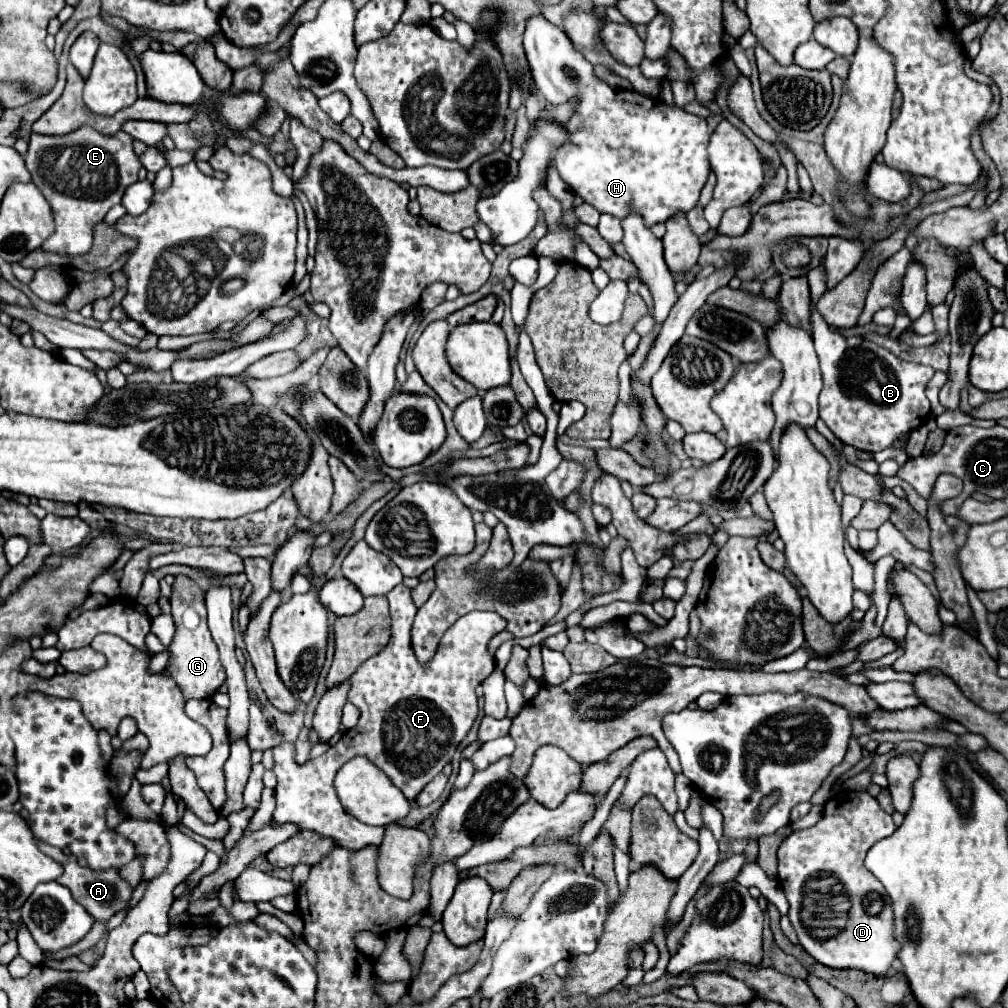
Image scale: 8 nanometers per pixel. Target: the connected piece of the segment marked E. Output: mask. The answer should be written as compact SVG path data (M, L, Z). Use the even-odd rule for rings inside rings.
M80 127L78 131L60 137L30 135L26 167L32 175L32 183L50 203L56 221L54 235L42 243L44 251L76 257L86 255L92 249L94 227L104 219L110 207L122 201L126 187L138 181L142 163L134 153L132 143L134 139L124 131L108 137L92 127Z

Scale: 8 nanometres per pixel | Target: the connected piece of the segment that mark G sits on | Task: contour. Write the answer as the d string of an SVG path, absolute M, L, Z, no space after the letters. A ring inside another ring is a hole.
M176 575L172 583L170 605L172 605L172 617L176 623L176 635L170 645L172 661L166 667L166 671L176 679L176 683L180 683L180 689L186 699L206 699L224 683L224 667L220 663L216 643L204 623L202 587L186 575Z

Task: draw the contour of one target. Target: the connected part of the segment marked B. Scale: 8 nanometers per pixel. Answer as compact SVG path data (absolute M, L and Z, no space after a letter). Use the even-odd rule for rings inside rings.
M824 257L816 269L808 271L808 283L812 295L810 331L824 379L824 387L820 391L822 421L842 443L868 453L882 451L900 435L922 427L930 413L926 385L932 379L934 369L928 365L902 361L864 337L842 337L838 331L830 329L820 311L816 311L818 299L828 291Z

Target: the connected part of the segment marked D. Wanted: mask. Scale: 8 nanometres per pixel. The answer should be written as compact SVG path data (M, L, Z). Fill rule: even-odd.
M848 791L830 797L820 821L808 829L792 831L778 847L778 881L788 897L788 917L796 929L800 945L822 965L834 969L860 969L884 977L898 957L900 945L892 935L892 901L884 885L864 867L866 851L896 829L892 817L866 791Z

